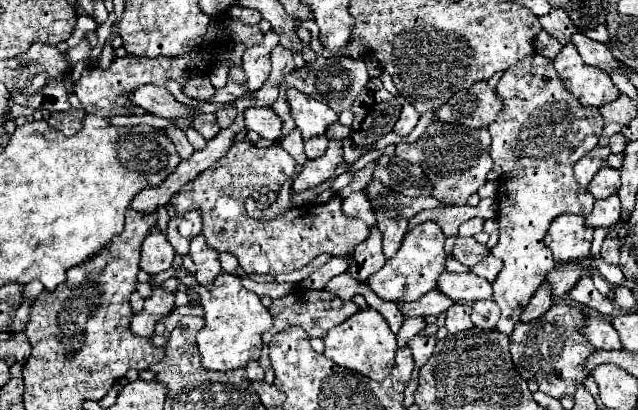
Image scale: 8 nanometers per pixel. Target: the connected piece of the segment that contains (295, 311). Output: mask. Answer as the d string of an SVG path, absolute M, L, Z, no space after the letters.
M294 290L292 294L284 296L284 298L276 298L270 306L270 314L274 318L274 326L270 332L266 332L264 338L264 348L260 354L260 366L264 370L270 370L270 360L268 360L268 344L272 340L272 336L288 326L300 326L306 330L308 338L326 338L328 330L340 322L344 322L348 316L352 316L354 312L358 312L358 306L352 300L342 300L326 290Z

